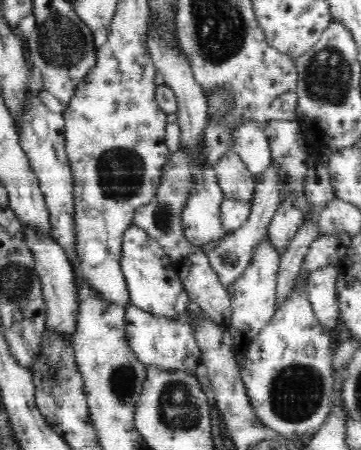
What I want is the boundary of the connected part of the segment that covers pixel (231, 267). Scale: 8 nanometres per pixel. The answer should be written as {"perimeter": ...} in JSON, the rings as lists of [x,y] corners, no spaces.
{"perimeter":[[[272,161],[270,165],[256,177],[255,193],[253,194],[253,201],[251,204],[251,212],[244,225],[237,231],[228,234],[223,242],[220,242],[207,256],[209,257],[209,264],[214,268],[218,274],[221,284],[226,288],[227,293],[232,297],[232,287],[236,285],[242,277],[244,277],[245,269],[252,261],[254,249],[260,243],[266,240],[269,226],[277,213],[277,210],[284,205],[284,200],[288,197],[288,172]]]}

